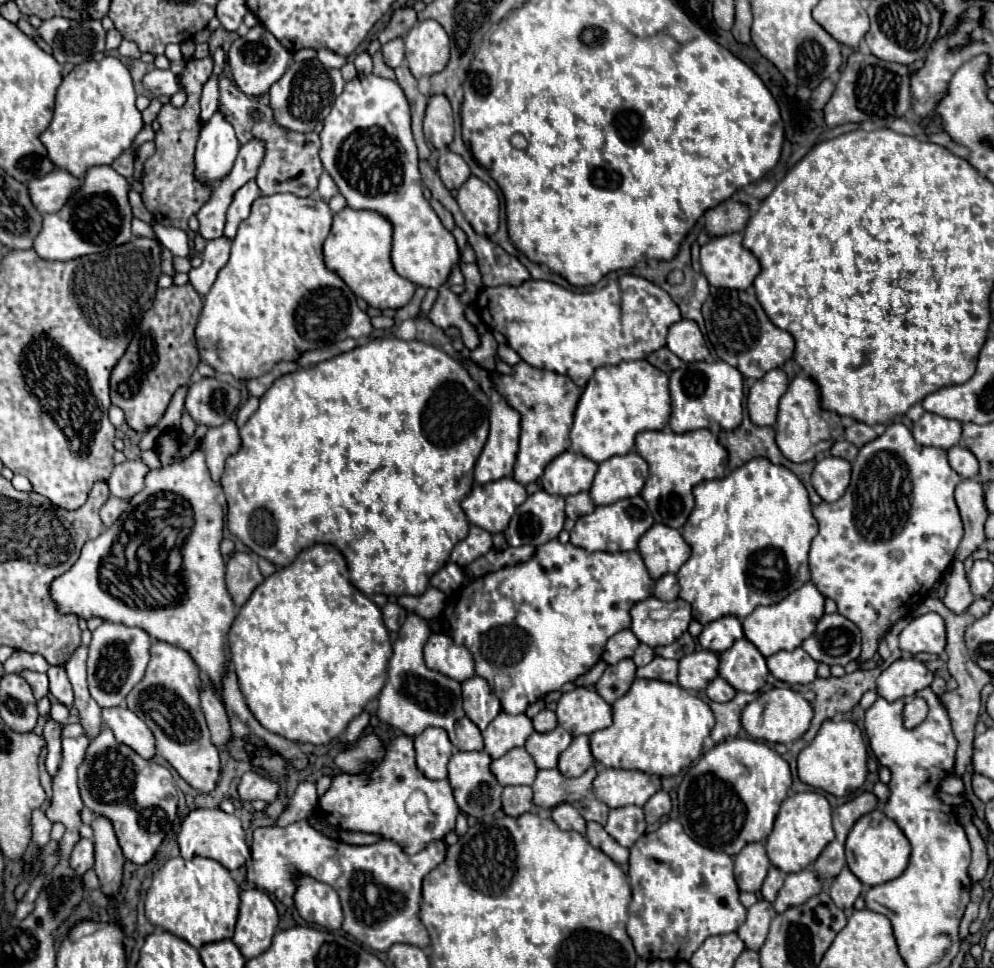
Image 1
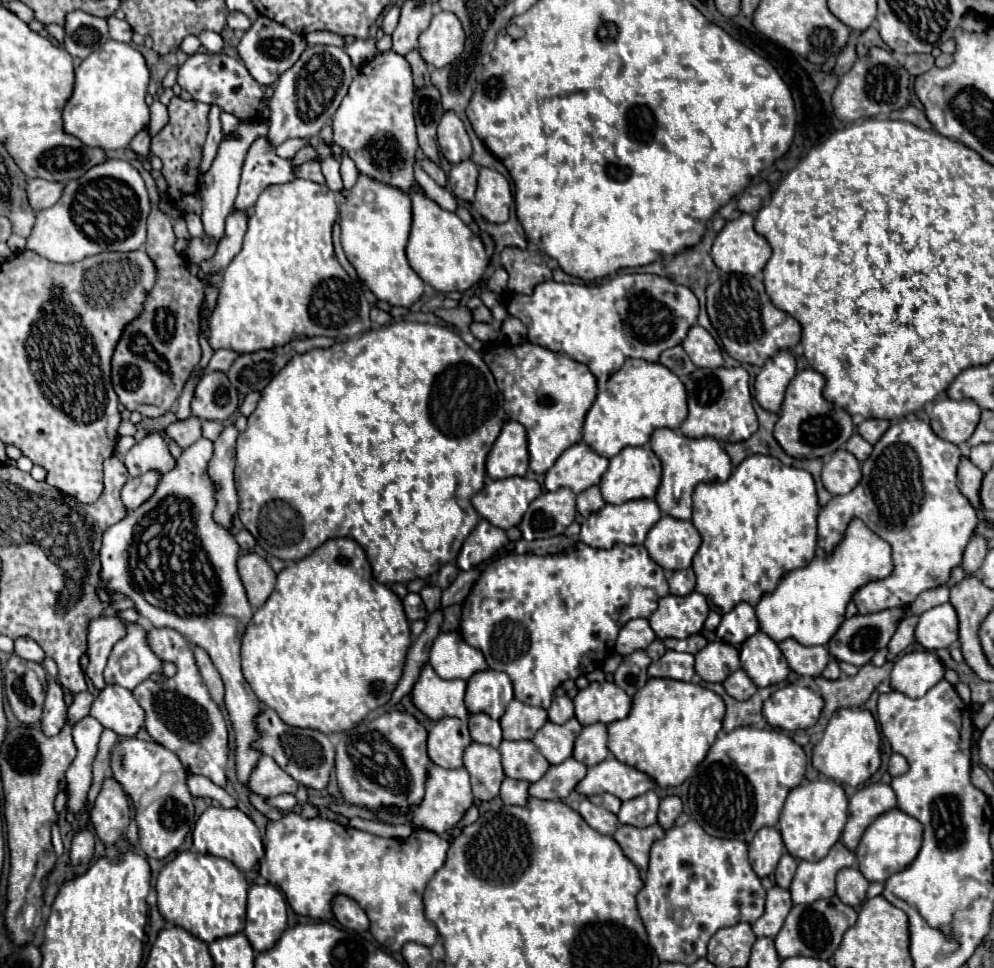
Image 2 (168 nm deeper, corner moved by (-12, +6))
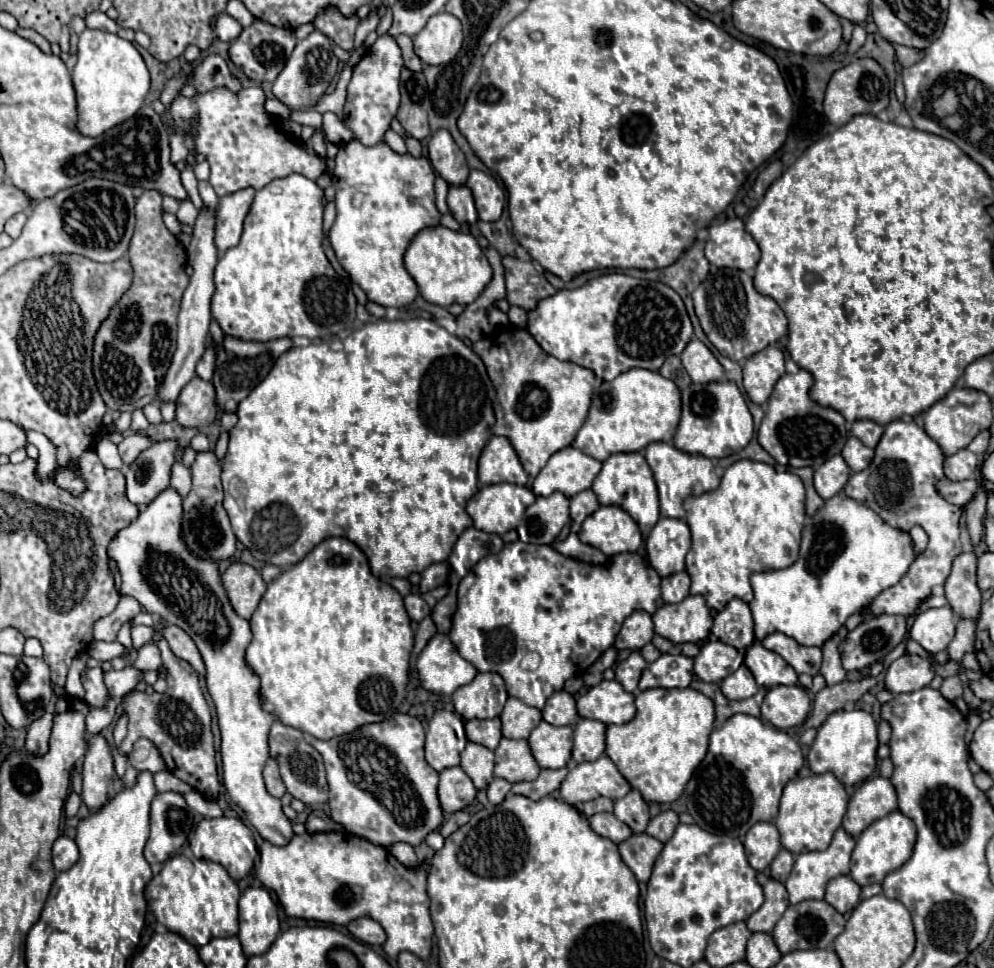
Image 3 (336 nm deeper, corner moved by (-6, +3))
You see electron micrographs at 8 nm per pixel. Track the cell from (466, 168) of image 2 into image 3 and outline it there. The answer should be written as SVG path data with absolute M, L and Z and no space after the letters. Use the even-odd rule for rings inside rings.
M449 186L449 196L447 196L447 206L453 218L463 226L473 226L477 224L477 210L473 204L471 190L467 186Z

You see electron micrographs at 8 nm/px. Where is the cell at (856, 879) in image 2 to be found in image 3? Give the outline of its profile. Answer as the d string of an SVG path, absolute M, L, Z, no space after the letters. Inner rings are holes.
M837 876L827 884L825 902L829 902L837 912L847 914L859 904L859 884L851 876Z

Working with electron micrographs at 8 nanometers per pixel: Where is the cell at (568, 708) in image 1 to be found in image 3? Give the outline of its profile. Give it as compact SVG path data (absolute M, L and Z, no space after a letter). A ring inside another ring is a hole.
M603 680L577 700L577 710L583 718L593 718L605 724L627 724L635 716L635 696L625 692L617 680Z

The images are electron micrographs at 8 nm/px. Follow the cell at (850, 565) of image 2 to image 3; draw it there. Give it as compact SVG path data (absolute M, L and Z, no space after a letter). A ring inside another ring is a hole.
M843 492L825 500L825 506L813 514L803 526L803 540L799 558L795 564L781 570L753 572L751 586L755 598L749 602L753 620L755 620L755 636L757 640L765 638L771 632L781 632L785 636L795 638L803 646L823 646L837 630L845 624L851 614L861 612L871 606L873 598L883 590L895 586L909 570L917 552L913 550L913 538L905 530L897 530L889 526L877 512L869 510L863 502L847 498Z

